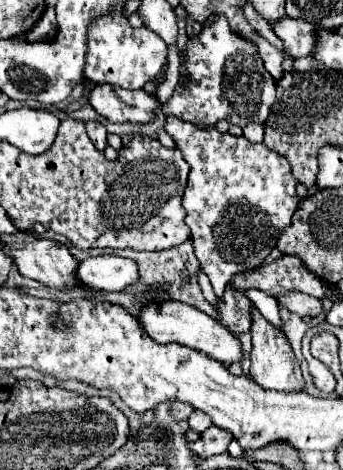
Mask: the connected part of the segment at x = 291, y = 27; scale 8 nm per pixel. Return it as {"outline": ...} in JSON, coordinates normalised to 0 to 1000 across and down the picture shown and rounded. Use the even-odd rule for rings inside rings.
{"outline":[[[822,38],[816,47],[787,47],[799,72],[822,85],[831,106],[857,126],[892,121],[915,111],[915,98],[927,89],[921,68],[945,55],[921,55],[892,43],[857,43],[857,38]]]}

